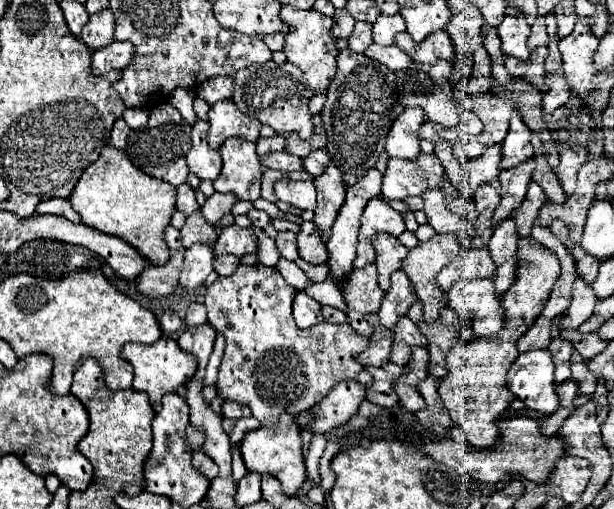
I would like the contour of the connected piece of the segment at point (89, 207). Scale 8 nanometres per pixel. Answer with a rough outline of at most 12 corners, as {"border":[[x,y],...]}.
{"border":[[103,147],[69,201],[85,225],[167,263],[175,189]]}

